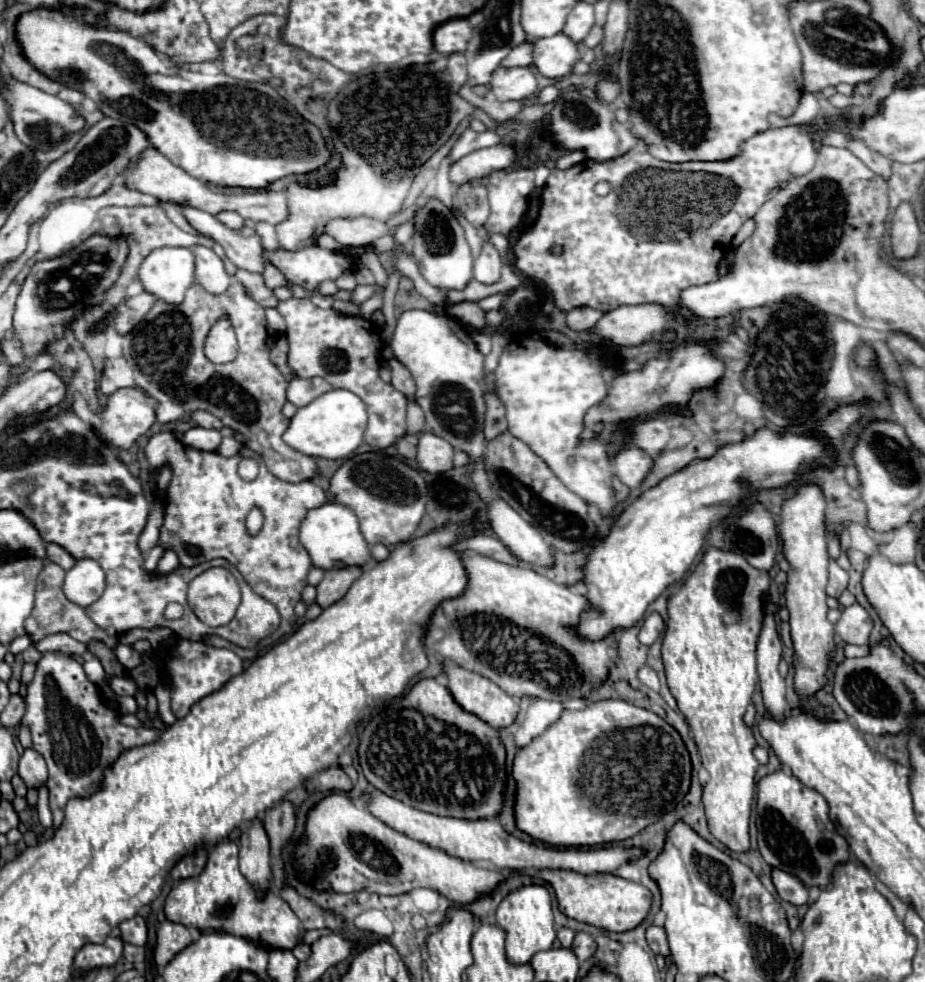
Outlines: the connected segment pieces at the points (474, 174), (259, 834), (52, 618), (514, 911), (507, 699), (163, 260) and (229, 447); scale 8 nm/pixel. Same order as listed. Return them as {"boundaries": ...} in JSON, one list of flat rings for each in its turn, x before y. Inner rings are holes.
{"boundaries":[[[504,144,476,150,476,152,464,156,462,160,458,160,456,164,452,164,450,180,454,184,462,184,462,182,470,182,474,178,488,176,492,170,502,170,502,168,512,166,514,158,516,158,516,150,512,146,504,146]],[[254,818,240,834,240,870,258,890,266,890,270,876,270,840,260,818]],[[46,564,44,570,38,576,36,582,36,606,32,610,32,614,26,618,26,632,32,638,32,642,42,640,48,634,56,634,56,632,66,632,72,638,76,638,78,642,88,644,90,640,102,640,106,642,110,648,116,646,116,638,108,636,102,628,98,628,88,616,86,610,74,602,70,602,64,594,62,594,62,582,64,582,64,570,58,564]],[[524,886,512,892,496,910,496,922,506,932,506,956,510,964,528,964,540,950,550,950,556,938,550,892,544,886]],[[444,664,444,676,448,678,448,690,452,694,452,698,470,714,476,714,480,720,484,720,486,724,490,724,492,728,504,728,510,726,518,714,518,704,512,696,508,696,500,686,496,686,494,682,490,682,488,678,470,672,466,668,460,666,448,666]],[[158,248,146,256,138,270,138,280,142,282,144,290,156,296,158,300,180,304,184,300,184,292,194,284,194,256,190,248]],[[228,436,228,438,222,438,222,442,220,442,220,446,218,446,218,452,220,452,220,454,226,454,226,456,234,456,240,448,242,448,242,444,240,444,236,438]]]}

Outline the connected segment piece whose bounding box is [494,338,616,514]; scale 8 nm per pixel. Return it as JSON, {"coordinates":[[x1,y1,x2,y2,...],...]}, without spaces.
{"coordinates":[[528,338,526,344,508,344,500,354,496,368,496,396,506,408,508,430,522,438,538,454,548,468,580,498,592,502,602,514,610,514,616,506,612,490,612,464,606,452,604,422,594,426,592,438,580,438,584,432,584,416,590,408,602,404,608,396,608,384,590,358,574,348,556,348,546,340]]}

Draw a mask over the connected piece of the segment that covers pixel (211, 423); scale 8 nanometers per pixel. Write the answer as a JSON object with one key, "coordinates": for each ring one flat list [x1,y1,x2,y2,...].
{"coordinates":[[196,410,196,412,190,414,190,418,192,418,198,426,202,426,202,428,214,428,214,430,220,430,220,428,222,428,222,422,220,422,214,414,210,414,210,412,206,412,206,410]]}

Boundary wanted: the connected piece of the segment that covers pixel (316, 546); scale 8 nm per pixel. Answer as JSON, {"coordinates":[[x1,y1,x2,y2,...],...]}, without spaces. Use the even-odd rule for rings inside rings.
{"coordinates":[[326,502,318,508,312,508,300,528,300,542,308,550,314,566,322,570,332,570,338,566,364,566,370,560,370,546,364,540,360,528,358,528,358,518,356,514,338,502],[352,560,352,562,348,562]]}

